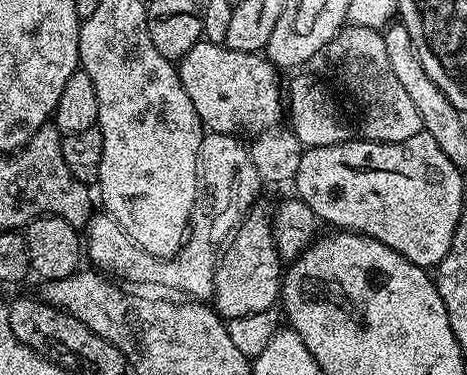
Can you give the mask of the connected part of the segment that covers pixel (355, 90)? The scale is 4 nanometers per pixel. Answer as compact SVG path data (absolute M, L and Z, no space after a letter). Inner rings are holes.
M347 24L330 40L324 50L324 57L330 60L339 83L346 88L347 95L358 108L358 117L362 120L361 136L365 140L394 145L423 132L420 111L416 111L408 91L404 91L400 79L396 79L388 67L388 50L384 47L384 39L379 30Z

